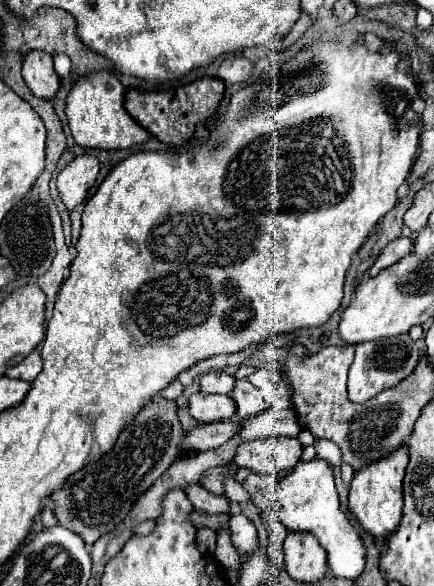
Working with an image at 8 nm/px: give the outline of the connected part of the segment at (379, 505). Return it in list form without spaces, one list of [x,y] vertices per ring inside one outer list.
[[[403,445],[395,453],[359,469],[349,487],[349,511],[359,521],[359,525],[375,539],[387,539],[389,533],[395,533],[401,521],[403,511],[403,477],[407,467],[407,447]]]

